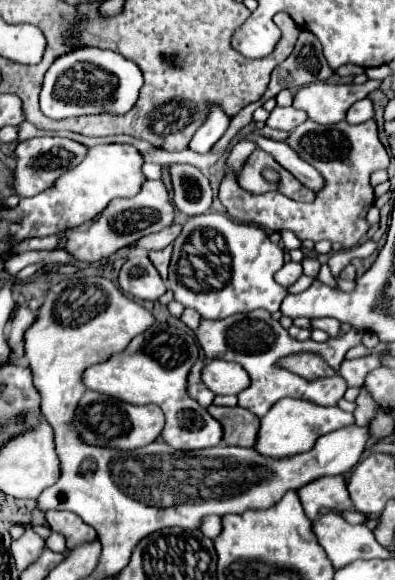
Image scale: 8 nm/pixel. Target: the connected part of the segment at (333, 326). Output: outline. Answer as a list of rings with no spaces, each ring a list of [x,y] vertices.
[[[313,319],[313,329],[321,329],[325,331],[331,339],[339,337],[341,333],[341,323],[335,319]]]

